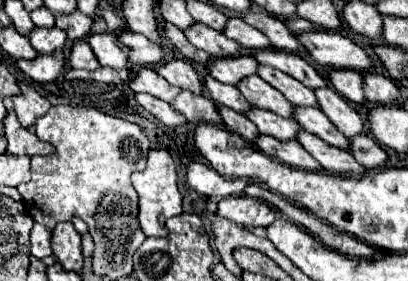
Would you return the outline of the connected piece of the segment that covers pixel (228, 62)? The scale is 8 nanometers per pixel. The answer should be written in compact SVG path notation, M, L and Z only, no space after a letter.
M227 56L227 58L217 58L211 60L207 66L209 74L213 78L217 78L223 84L237 84L241 78L255 74L257 70L257 60L253 60L253 56Z

